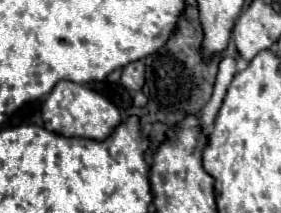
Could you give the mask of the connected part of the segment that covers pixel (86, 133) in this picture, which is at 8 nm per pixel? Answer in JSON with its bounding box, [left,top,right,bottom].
[41,81,121,141]

